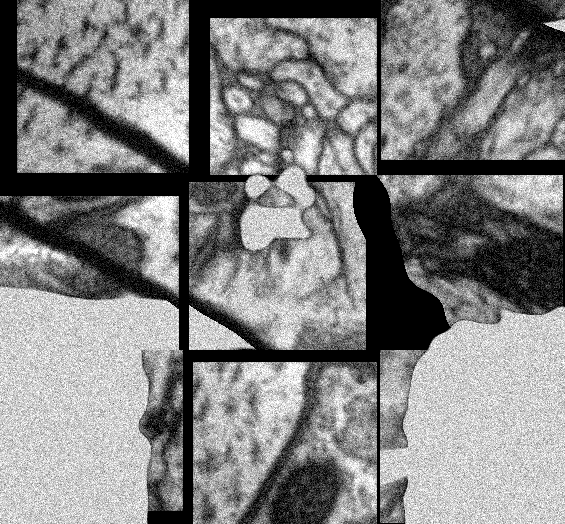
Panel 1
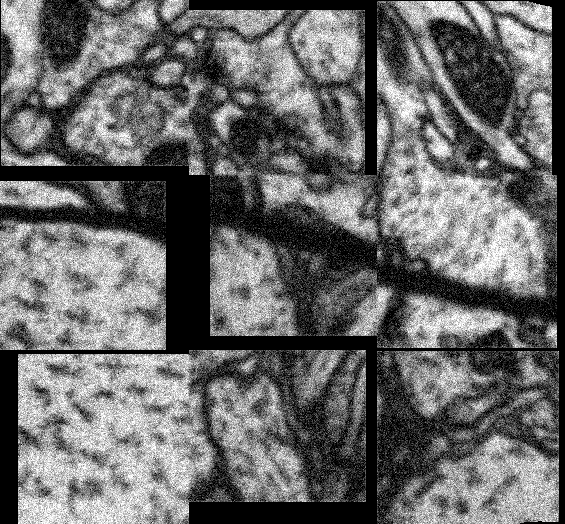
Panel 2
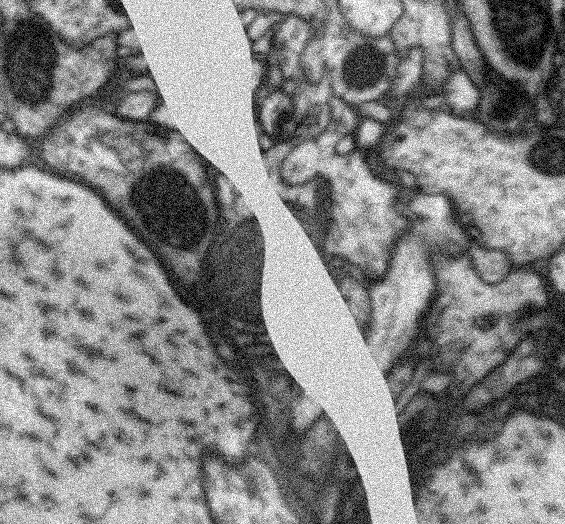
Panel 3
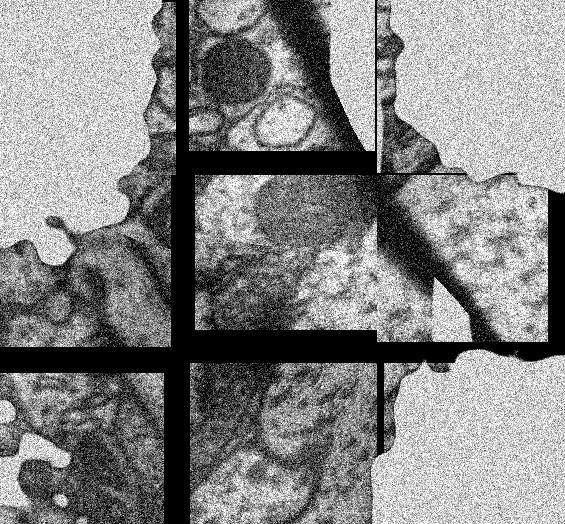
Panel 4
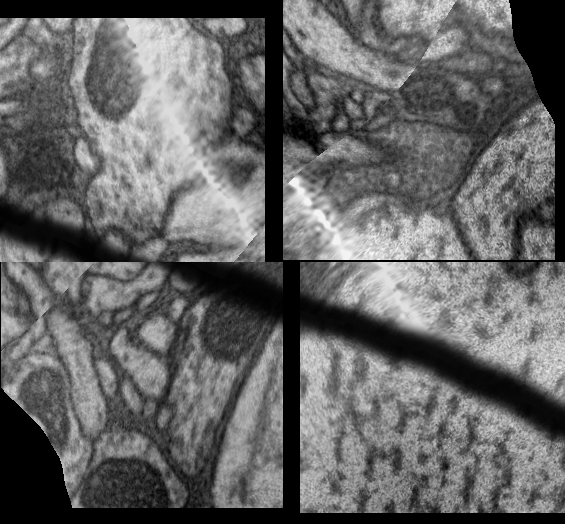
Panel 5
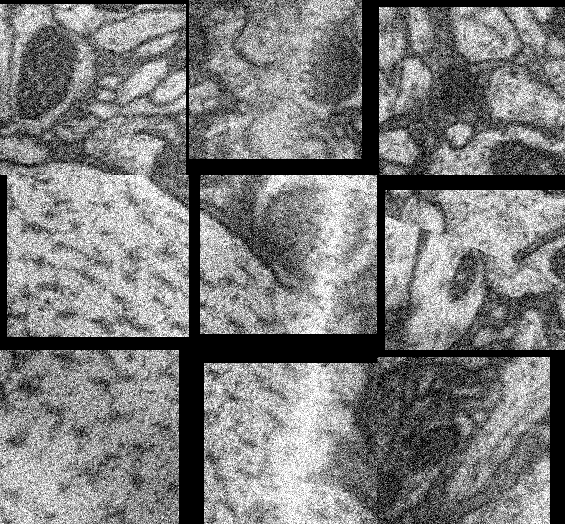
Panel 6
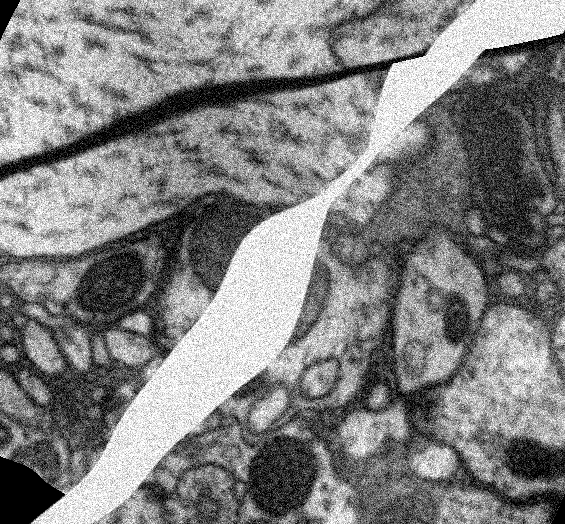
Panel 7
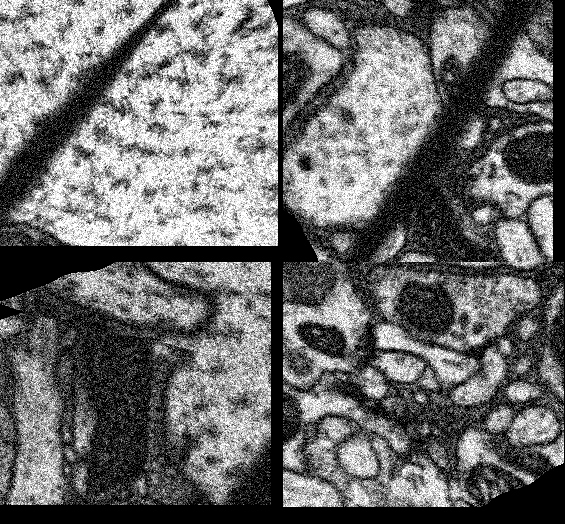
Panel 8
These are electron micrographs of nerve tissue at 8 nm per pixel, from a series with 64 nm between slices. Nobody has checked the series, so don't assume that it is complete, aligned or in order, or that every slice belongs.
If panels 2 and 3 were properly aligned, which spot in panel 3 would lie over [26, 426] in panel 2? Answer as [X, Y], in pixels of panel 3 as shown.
[1, 472]

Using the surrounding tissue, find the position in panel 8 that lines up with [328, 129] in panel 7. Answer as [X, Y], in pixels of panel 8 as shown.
[265, 430]

